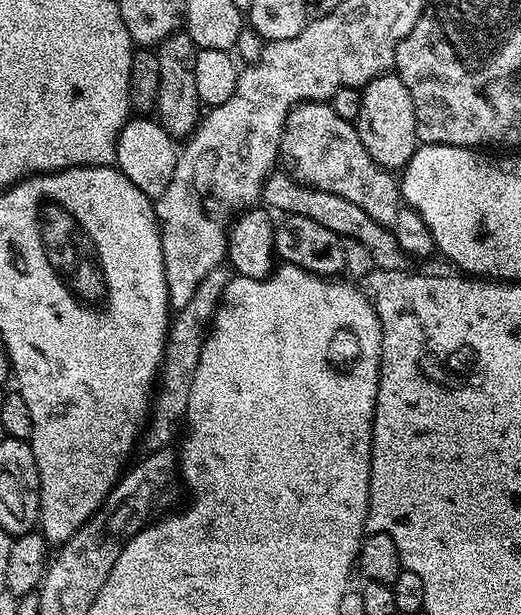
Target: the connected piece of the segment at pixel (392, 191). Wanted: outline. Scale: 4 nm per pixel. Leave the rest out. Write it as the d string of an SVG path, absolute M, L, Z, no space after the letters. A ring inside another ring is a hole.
M305 100L304 103L292 107L282 130L280 160L283 167L301 184L309 184L311 188L326 190L330 194L342 194L342 198L347 198L349 202L354 202L354 206L366 210L366 214L370 214L374 222L391 226L398 218L402 197L397 177L389 169L378 166L374 158L366 154L366 146L362 146L362 138L358 138L355 123L339 116L331 103Z

